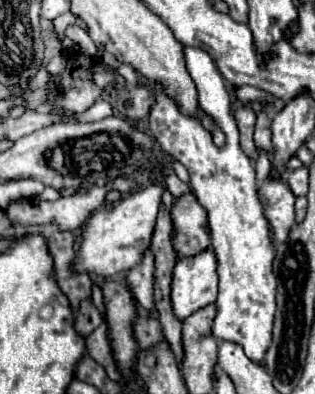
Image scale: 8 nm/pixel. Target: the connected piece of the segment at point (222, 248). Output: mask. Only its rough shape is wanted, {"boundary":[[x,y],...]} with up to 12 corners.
{"boundary":[[184,46],[198,106],[160,82],[150,134],[186,166],[220,276],[212,334],[264,364],[274,244],[214,60]]}

